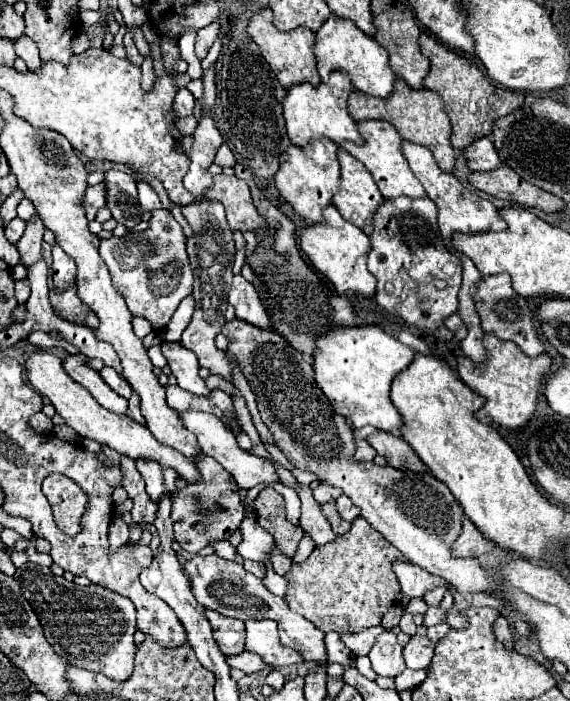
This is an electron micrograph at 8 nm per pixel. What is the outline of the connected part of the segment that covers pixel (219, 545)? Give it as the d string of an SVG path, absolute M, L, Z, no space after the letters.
M219 540L219 542L211 542L211 546L213 546L213 550L215 550L215 554L217 556L221 556L221 558L225 558L225 560L241 560L239 556L237 556L237 550L227 542L227 540Z

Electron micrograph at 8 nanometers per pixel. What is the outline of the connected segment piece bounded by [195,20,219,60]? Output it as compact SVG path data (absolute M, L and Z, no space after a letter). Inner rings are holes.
M215 20L213 24L209 24L207 28L201 28L197 32L197 40L195 40L195 54L199 56L199 60L203 60L209 52L209 48L213 46L215 38L219 34L219 20Z

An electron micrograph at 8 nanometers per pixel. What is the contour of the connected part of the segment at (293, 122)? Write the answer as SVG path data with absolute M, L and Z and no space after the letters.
M343 70L331 74L329 82L321 82L319 86L311 86L311 84L291 86L283 100L283 116L285 116L285 128L289 140L295 146L305 146L305 140L313 140L315 136L327 136L337 146L341 146L343 140L363 144L355 120L347 112L347 98L351 90L353 90L351 80L347 78L347 74L343 74Z

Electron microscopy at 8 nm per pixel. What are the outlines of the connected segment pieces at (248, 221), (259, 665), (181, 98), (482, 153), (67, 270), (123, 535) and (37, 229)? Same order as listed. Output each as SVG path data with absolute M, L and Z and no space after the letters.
M225 174L215 176L213 188L207 190L203 194L203 198L223 202L231 230L255 232L265 224L265 220L257 214L257 210L251 202L249 186L243 180L239 180L237 176L225 176Z
M243 652L243 654L235 656L235 658L227 658L227 664L229 664L231 668L243 670L245 674L261 672L261 670L265 670L265 666L267 666L267 664L263 662L263 658L259 658L259 654L251 654L251 652Z
M179 88L177 96L175 96L175 102L173 102L173 108L175 108L177 116L179 118L191 116L193 114L193 104L195 104L195 98L191 96L191 92L187 88Z
M487 136L467 146L463 154L467 158L467 166L471 172L487 172L487 170L495 170L501 166L501 160L493 148L493 142Z
M57 244L53 246L53 282L55 290L67 290L75 284L75 262Z
M119 514L115 516L115 520L109 526L109 542L111 542L113 550L129 542L129 528L127 528L127 524L123 522L123 518Z
M35 216L33 222L27 224L27 230L23 234L23 238L17 244L17 250L21 254L21 264L23 266L33 266L35 262L39 262L41 258L41 242L43 242L43 232L45 226L43 222Z

